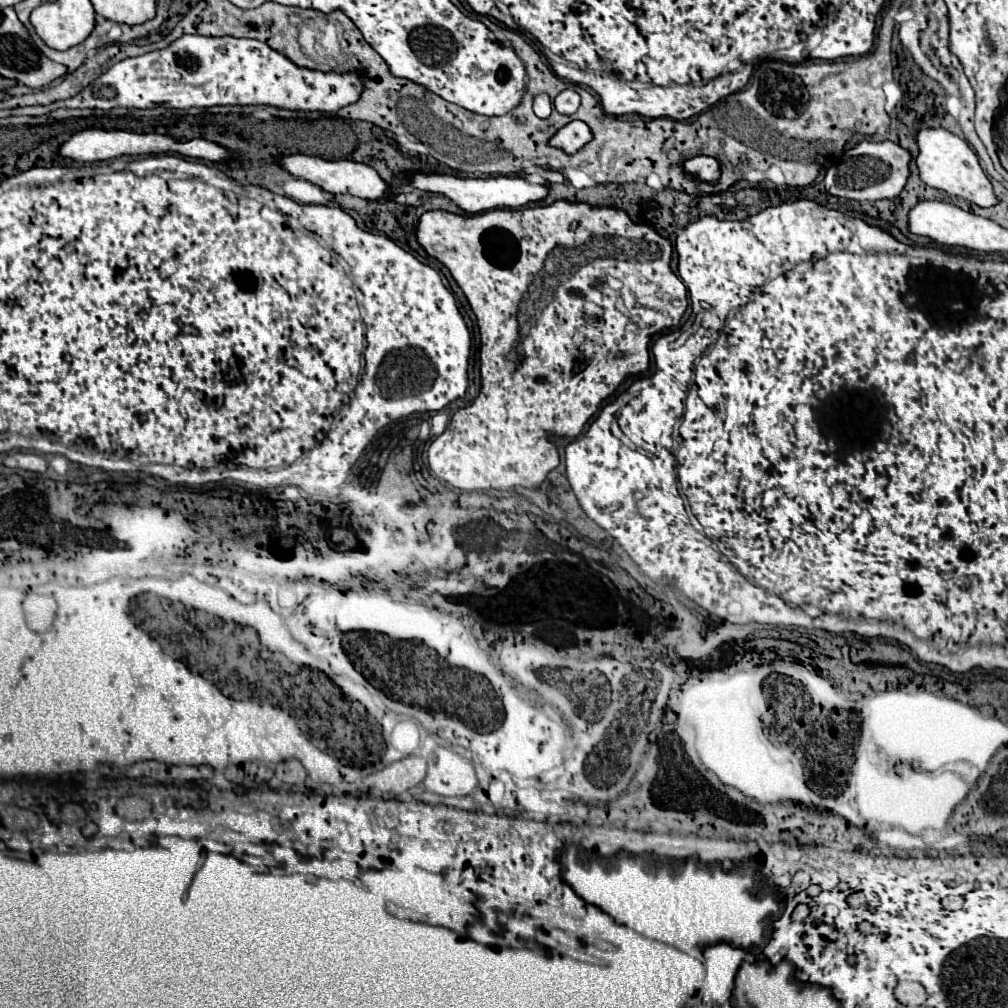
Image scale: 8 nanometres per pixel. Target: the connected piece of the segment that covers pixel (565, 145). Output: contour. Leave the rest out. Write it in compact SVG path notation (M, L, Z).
M571 120L569 124L565 124L563 128L559 128L551 138L549 138L549 146L563 150L565 154L575 154L579 152L585 144L589 144L593 140L593 132L591 128L583 122L583 120Z

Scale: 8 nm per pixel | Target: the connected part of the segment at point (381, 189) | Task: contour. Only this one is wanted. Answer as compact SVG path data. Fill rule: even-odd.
M305 154L279 156L279 164L289 174L309 180L331 194L351 194L351 196L359 196L359 198L367 198L367 200L385 200L391 194L389 186L367 164L359 164L359 162L351 162L351 160L323 160L323 158L305 156Z

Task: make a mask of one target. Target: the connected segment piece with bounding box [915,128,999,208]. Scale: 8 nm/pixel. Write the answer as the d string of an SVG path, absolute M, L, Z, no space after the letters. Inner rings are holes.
M929 128L929 130L919 130L917 144L919 144L919 156L915 162L919 166L919 176L927 186L965 198L967 202L977 204L981 208L997 206L999 200L993 192L993 186L987 174L981 170L977 154L969 148L969 144L963 138L943 128Z

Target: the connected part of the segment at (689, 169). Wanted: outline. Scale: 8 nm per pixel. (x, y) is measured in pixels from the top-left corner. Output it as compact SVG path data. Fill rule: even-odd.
M693 156L689 160L685 160L683 164L683 172L695 176L699 182L707 182L707 184L717 184L721 178L721 166L713 156Z

